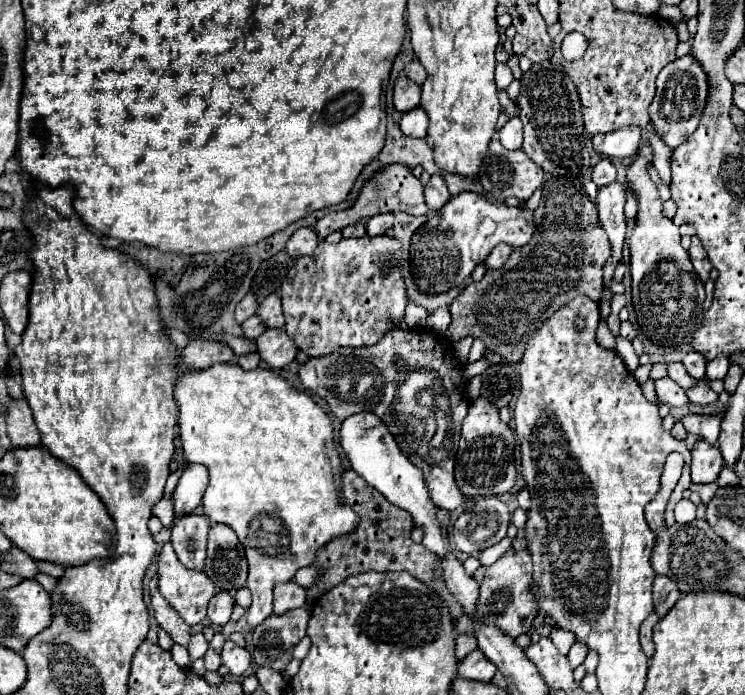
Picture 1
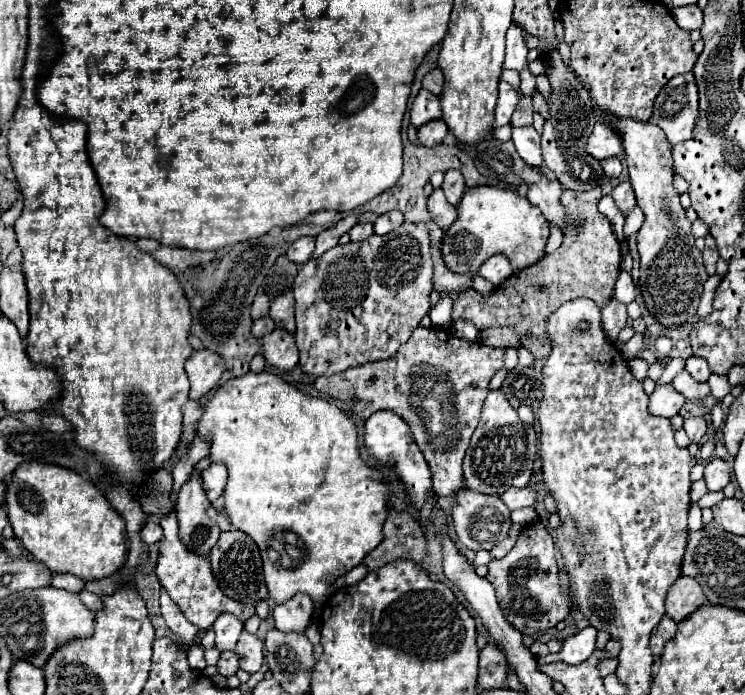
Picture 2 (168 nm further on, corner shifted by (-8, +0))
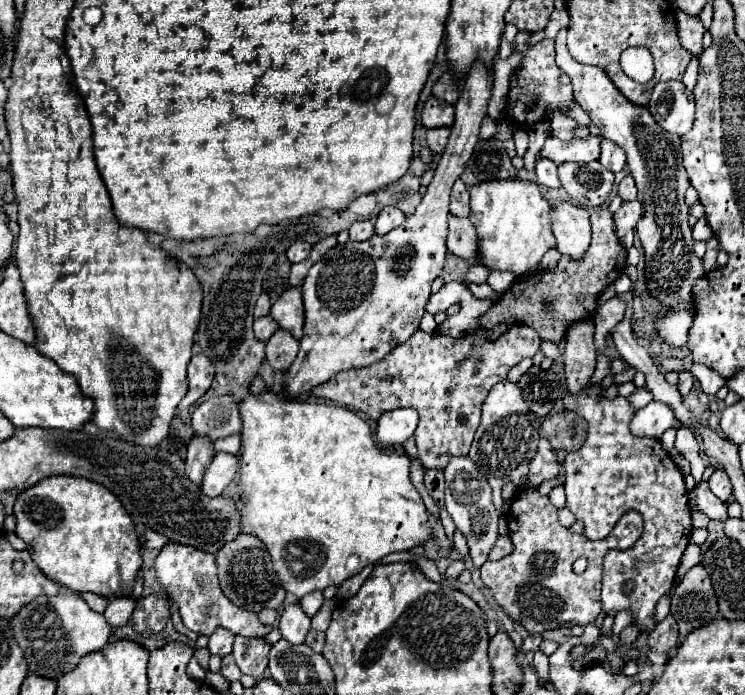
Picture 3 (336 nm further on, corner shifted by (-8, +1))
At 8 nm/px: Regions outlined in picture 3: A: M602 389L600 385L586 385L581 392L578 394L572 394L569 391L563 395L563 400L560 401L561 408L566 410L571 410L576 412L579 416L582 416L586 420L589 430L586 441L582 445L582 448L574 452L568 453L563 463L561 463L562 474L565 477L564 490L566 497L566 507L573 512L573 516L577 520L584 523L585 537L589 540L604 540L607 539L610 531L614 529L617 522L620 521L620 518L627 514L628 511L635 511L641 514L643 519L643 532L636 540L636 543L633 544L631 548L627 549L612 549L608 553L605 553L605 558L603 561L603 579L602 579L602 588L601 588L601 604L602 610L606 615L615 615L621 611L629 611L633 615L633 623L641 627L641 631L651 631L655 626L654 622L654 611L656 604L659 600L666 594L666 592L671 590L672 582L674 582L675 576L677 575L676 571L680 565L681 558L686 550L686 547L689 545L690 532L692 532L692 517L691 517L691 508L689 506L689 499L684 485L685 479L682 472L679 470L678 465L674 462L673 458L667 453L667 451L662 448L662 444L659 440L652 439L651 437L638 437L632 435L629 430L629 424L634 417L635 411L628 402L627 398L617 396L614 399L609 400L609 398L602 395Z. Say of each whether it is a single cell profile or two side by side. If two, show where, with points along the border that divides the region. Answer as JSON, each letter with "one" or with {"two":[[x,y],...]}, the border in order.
{"A":"one"}

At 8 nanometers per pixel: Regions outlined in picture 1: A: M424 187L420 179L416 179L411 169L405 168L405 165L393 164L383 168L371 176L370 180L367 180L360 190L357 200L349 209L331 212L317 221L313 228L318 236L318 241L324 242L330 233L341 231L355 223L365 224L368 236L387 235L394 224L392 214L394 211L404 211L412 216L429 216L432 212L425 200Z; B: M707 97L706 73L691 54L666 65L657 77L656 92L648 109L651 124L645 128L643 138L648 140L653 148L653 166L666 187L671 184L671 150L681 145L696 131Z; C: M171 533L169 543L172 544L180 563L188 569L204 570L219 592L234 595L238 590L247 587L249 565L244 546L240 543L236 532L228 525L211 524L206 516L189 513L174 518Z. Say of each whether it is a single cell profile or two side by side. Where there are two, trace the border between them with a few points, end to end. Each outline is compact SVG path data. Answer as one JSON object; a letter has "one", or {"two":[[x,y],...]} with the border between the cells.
{"A":{"two":[[391,213],[382,212],[376,214],[364,223]]},"B":{"two":[[652,123],[653,131],[670,150]]},"C":{"two":[[211,524],[206,535],[206,556],[203,562],[203,569]]}}

